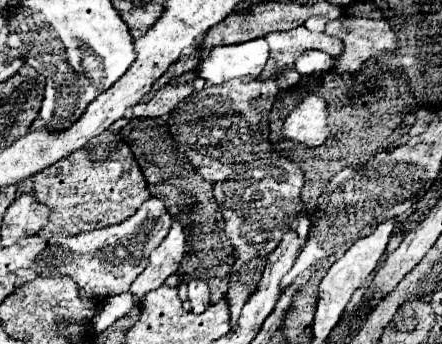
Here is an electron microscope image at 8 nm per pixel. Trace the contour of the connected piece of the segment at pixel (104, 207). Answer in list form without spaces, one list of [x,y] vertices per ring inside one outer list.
[[[111,130],[101,132],[53,168],[49,166],[39,172],[33,178],[33,190],[37,202],[51,208],[51,220],[43,232],[65,236],[119,224],[133,216],[139,206],[151,198],[143,172],[129,146],[121,146],[121,136]]]

